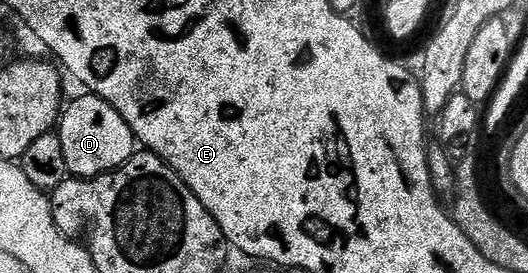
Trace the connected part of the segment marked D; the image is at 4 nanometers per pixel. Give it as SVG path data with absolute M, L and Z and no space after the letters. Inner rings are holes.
M82 93L79 99L65 104L56 124L56 134L60 137L60 145L64 145L67 172L87 181L117 171L136 151L136 140L128 121L116 113L111 103L89 93Z

